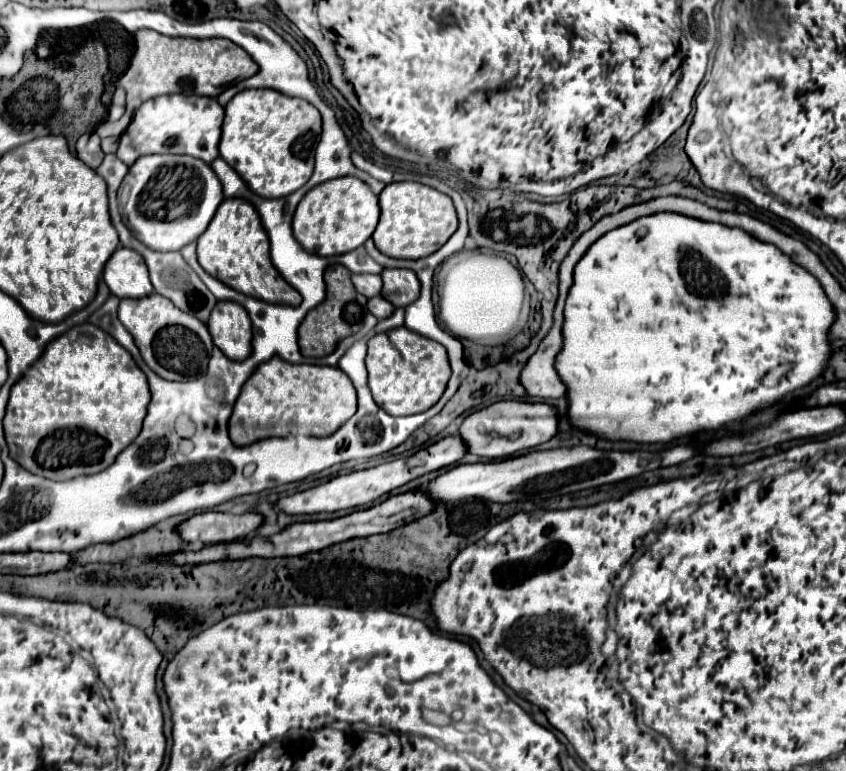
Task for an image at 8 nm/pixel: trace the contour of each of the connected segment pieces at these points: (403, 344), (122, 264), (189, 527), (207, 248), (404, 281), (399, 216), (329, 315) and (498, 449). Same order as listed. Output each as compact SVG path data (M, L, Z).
M397 327L387 333L373 335L367 343L367 371L369 389L375 403L393 417L423 413L433 407L445 391L451 375L447 353L443 345L409 331L407 327Z
M119 247L107 261L103 279L119 299L141 299L153 293L147 265L133 249Z
M199 513L177 525L179 537L189 545L213 545L221 541L233 541L245 537L251 531L261 527L261 515L245 513Z
M225 199L213 221L209 223L207 231L197 241L197 257L201 267L229 285L231 289L245 293L249 297L267 301L267 303L285 303L285 305L299 305L301 295L279 275L279 271L271 263L269 255L269 237L265 227L261 225L259 213L255 207L245 199Z
M383 269L383 297L395 307L407 307L419 297L421 283L417 275L409 269Z
M401 181L389 183L379 195L381 217L377 229L373 231L375 247L395 259L421 259L437 251L447 243L451 233L457 229L457 215L453 201L441 191L427 187L423 183Z
M329 265L325 269L327 297L321 305L311 309L303 323L299 325L299 349L305 357L327 357L335 351L337 343L353 333L357 333L367 315L367 299L359 297L355 287L351 285L351 273L343 265Z
M499 401L481 411L465 417L459 427L459 437L467 445L467 453L479 455L489 461L499 461L533 449L549 441L557 431L557 411L545 403L521 403L521 401Z

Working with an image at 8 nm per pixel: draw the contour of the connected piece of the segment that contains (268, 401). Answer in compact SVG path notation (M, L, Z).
M273 357L261 363L245 381L229 419L229 437L239 447L267 437L325 437L335 433L355 411L355 387L339 367L293 365Z

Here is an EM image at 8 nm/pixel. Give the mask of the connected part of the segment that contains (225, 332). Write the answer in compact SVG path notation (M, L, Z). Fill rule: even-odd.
M217 301L207 321L213 343L229 359L245 359L251 351L251 319L235 301Z

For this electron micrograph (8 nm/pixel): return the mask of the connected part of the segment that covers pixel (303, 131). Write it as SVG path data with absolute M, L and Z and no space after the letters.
M245 89L237 93L225 107L219 153L257 195L275 199L275 197L291 195L309 181L313 173L319 133L321 133L321 115L309 101L287 97L275 89Z

